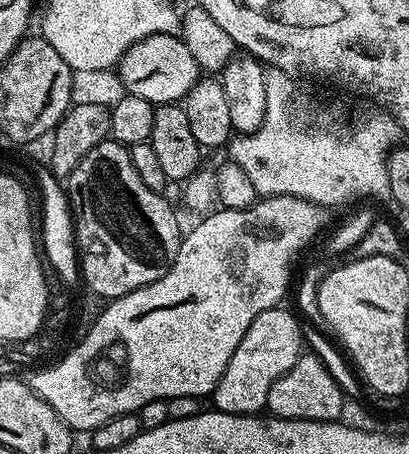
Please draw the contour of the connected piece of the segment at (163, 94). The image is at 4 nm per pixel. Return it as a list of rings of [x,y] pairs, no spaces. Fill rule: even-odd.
[[[156,34],[136,42],[122,56],[116,71],[125,84],[129,95],[144,98],[149,104],[155,106],[185,101],[186,96],[192,90],[192,86],[198,83],[200,79],[200,69],[196,58],[192,58],[192,50],[188,50],[188,46],[182,40],[181,35],[178,34]]]

